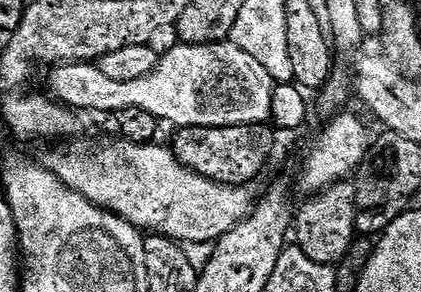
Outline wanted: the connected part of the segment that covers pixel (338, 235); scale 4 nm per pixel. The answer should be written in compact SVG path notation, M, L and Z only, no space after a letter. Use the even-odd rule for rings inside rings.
M354 181L333 183L328 189L311 194L303 207L299 206L292 224L293 234L298 234L296 245L317 263L337 265L350 252L356 238L357 185Z

